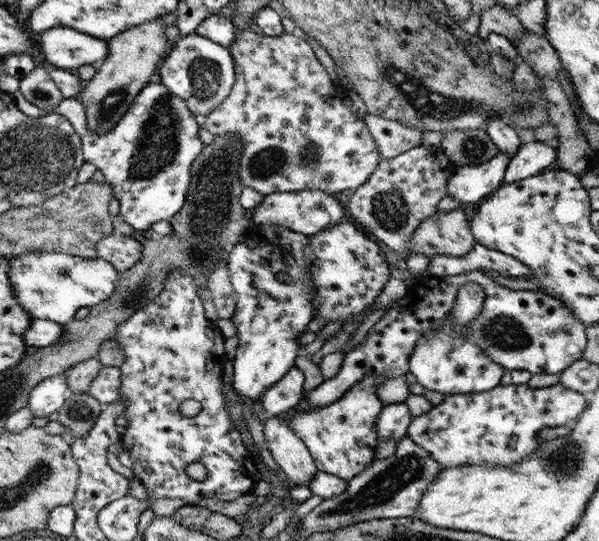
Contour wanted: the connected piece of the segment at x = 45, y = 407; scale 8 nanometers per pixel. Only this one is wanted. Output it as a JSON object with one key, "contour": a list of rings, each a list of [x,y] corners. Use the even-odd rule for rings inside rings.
{"contour":[[[63,374],[47,377],[30,390],[25,407],[34,417],[47,417],[65,402],[70,393]]]}

